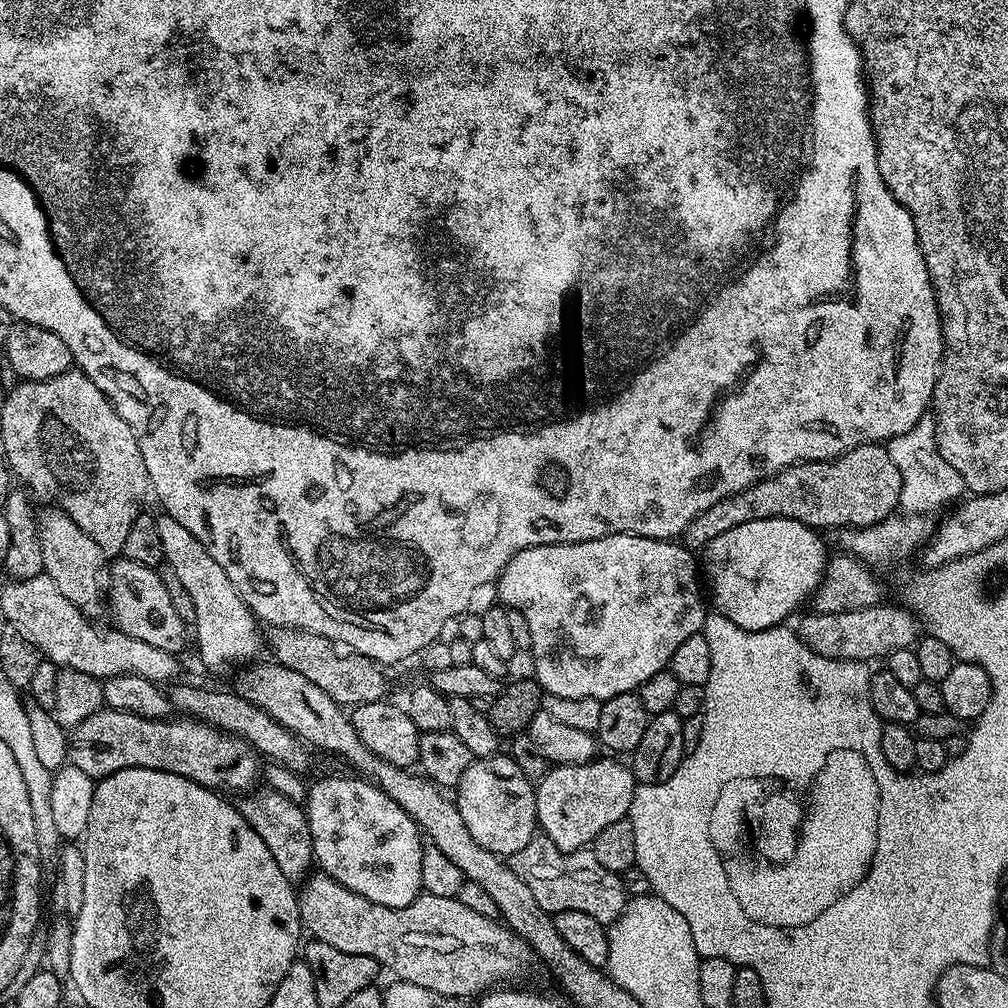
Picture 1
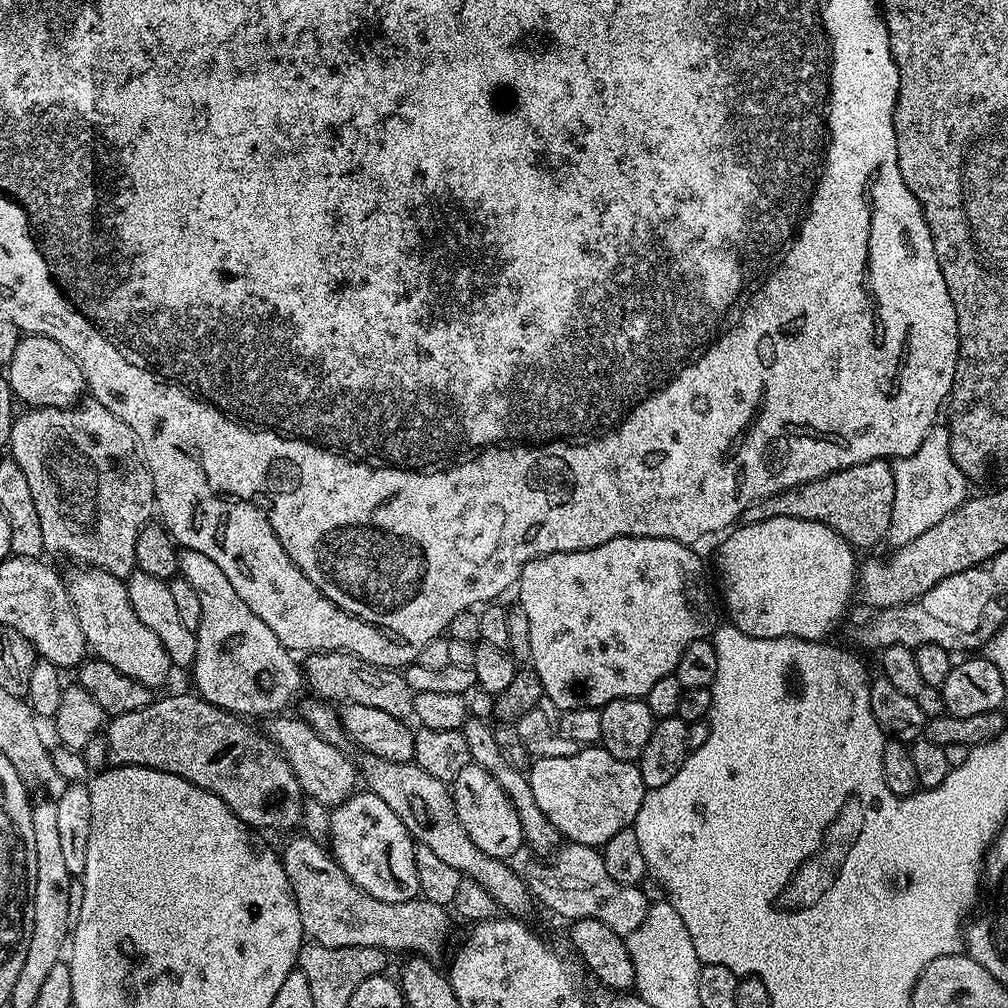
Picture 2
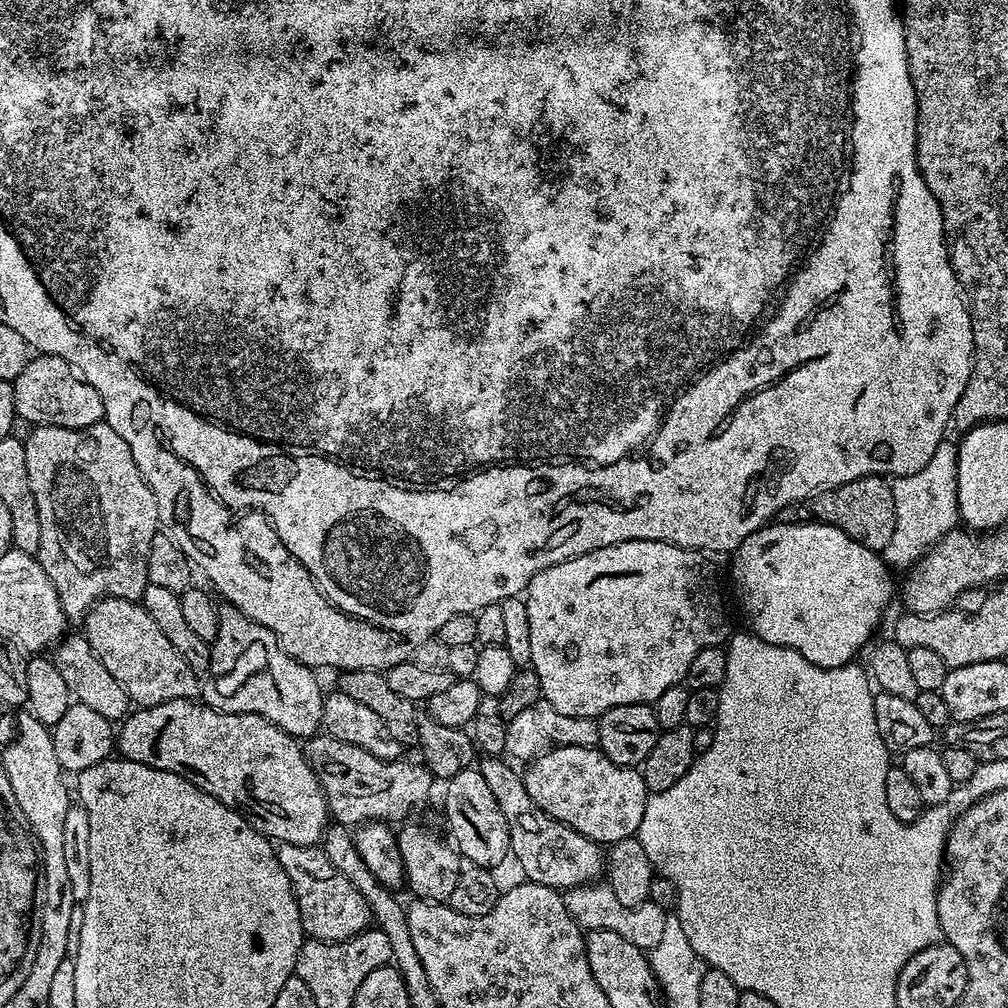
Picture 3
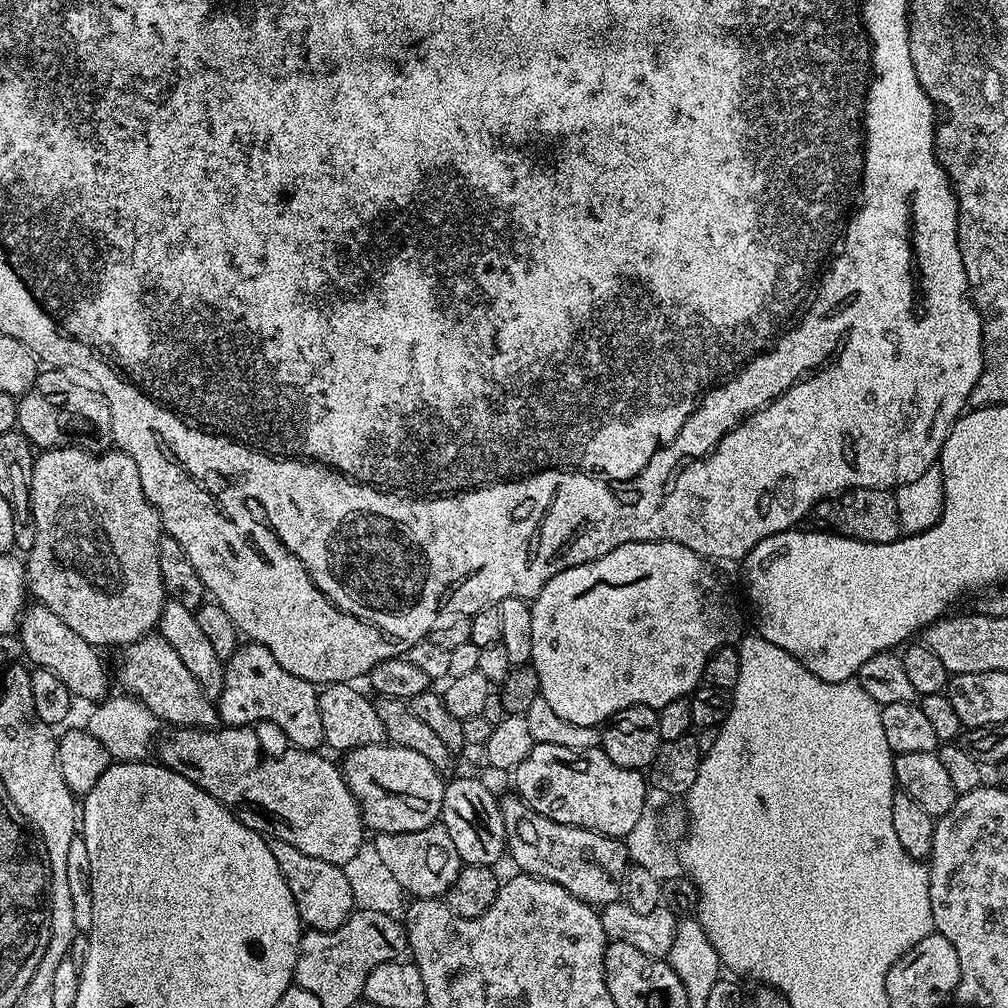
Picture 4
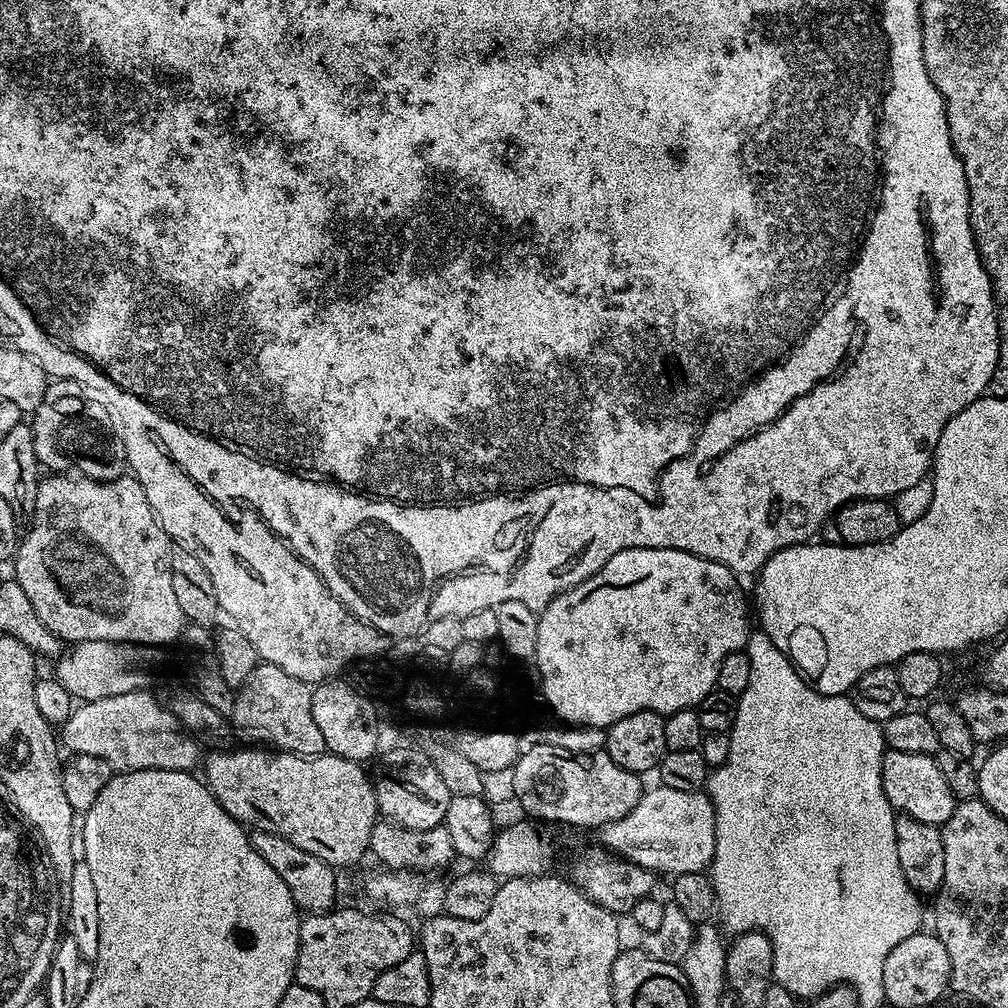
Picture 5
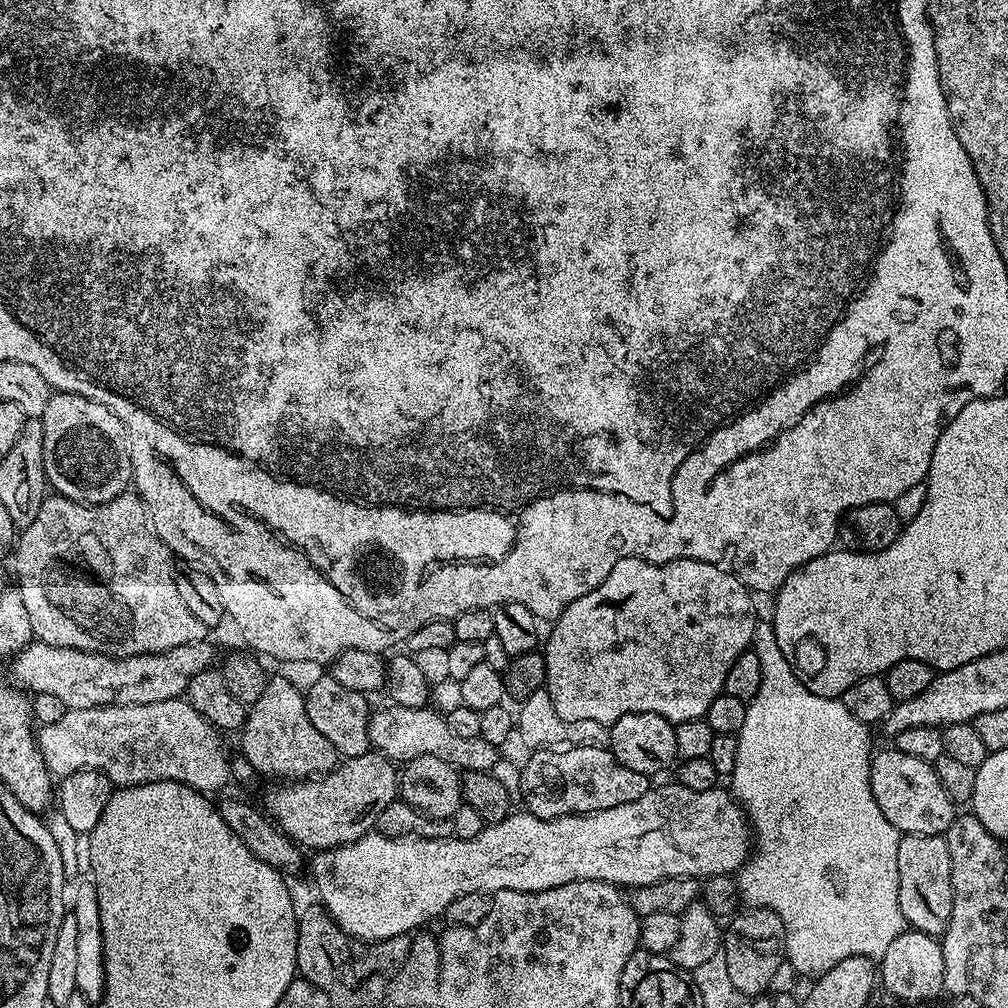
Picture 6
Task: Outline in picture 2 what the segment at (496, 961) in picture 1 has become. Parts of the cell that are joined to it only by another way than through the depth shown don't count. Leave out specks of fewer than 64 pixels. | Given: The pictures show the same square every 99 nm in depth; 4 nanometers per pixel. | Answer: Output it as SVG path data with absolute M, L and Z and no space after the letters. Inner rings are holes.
M297 834L288 845L282 848L282 859L286 878L290 882L290 890L294 894L294 902L298 906L298 914L302 918L304 934L308 940L316 940L322 946L374 946L383 952L395 954L415 954L436 958L444 939L448 936L448 916L450 912L445 905L435 904L423 898L406 902L378 902L378 898L370 898L338 866L332 859L329 849L323 844L314 842L310 837Z

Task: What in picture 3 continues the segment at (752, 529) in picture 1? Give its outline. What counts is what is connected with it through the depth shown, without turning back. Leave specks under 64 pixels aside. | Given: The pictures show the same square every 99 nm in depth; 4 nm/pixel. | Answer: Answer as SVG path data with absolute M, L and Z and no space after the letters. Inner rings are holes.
M769 522L731 553L732 580L748 615L747 627L753 636L774 646L798 650L802 658L816 666L837 668L853 663L857 659L856 651L873 639L872 631L879 626L892 600L893 573L877 553L854 542L842 530L819 522L796 523Z

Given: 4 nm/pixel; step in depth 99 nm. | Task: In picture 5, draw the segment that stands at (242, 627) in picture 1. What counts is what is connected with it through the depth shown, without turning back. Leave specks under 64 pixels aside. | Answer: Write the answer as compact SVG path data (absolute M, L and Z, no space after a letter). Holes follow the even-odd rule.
M261 662L236 692L230 717L235 739L248 746L267 746L278 752L293 752L295 756L325 755L322 733L318 726L314 726L314 714L310 714L311 701L312 688L309 685L294 679L278 666Z

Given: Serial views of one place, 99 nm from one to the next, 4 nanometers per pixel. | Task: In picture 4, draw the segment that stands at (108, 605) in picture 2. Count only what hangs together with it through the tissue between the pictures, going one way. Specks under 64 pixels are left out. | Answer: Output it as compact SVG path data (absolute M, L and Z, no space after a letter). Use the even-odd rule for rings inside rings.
M158 634L138 638L123 649L124 661L120 664L120 684L125 693L131 694L152 711L157 720L168 726L183 728L215 729L218 708L202 694L202 686L194 682L194 674L186 670L174 646Z

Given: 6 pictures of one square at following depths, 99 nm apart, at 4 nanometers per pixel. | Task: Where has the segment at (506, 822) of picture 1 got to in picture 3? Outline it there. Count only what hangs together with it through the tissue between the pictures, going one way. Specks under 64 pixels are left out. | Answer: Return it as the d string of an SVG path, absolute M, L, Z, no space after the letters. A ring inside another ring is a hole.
M479 767L454 774L445 788L448 789L444 792L444 816L448 819L448 828L452 831L450 840L456 851L468 864L499 869L499 864L510 856L510 834L506 818L502 818L502 810L498 810L498 802L494 802L494 794L490 794L490 786L486 786L486 778L482 778Z

